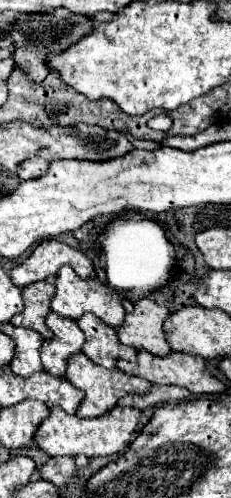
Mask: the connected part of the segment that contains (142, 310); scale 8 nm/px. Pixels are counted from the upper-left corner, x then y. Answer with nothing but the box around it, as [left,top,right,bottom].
[116,298,172,356]

